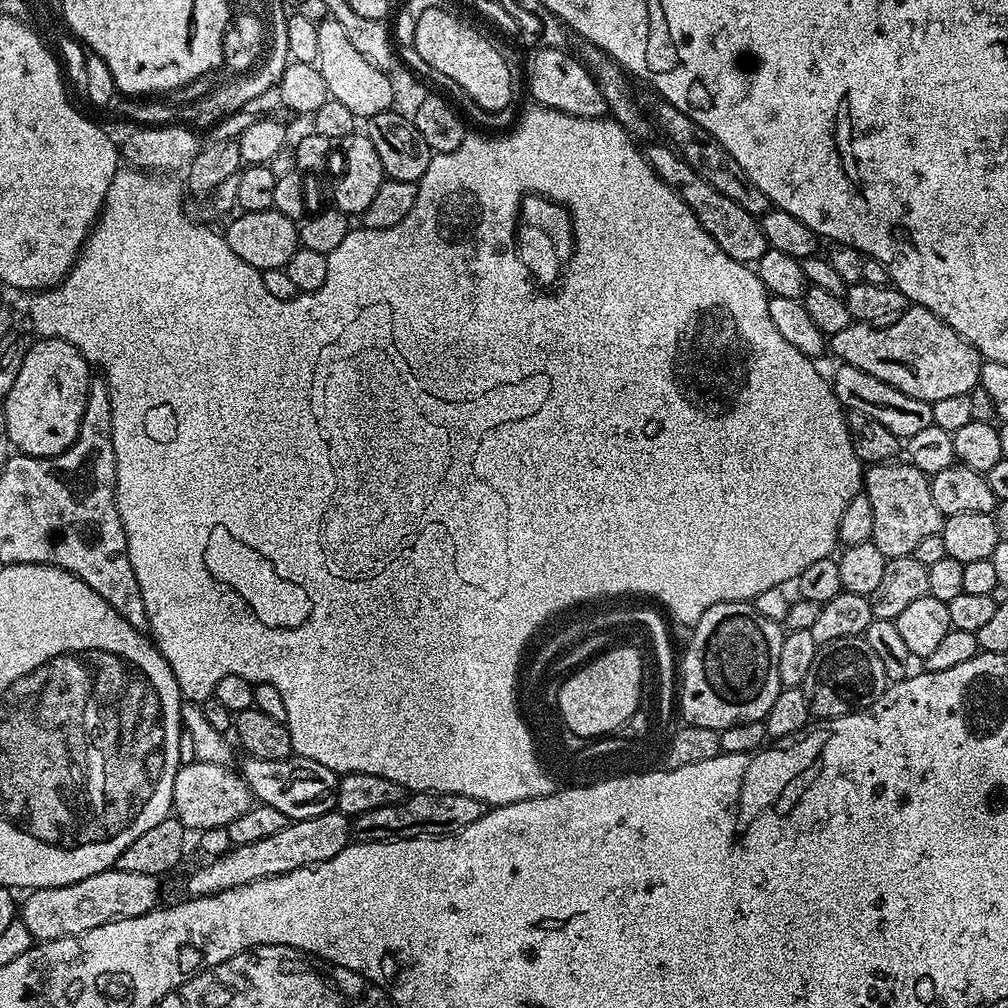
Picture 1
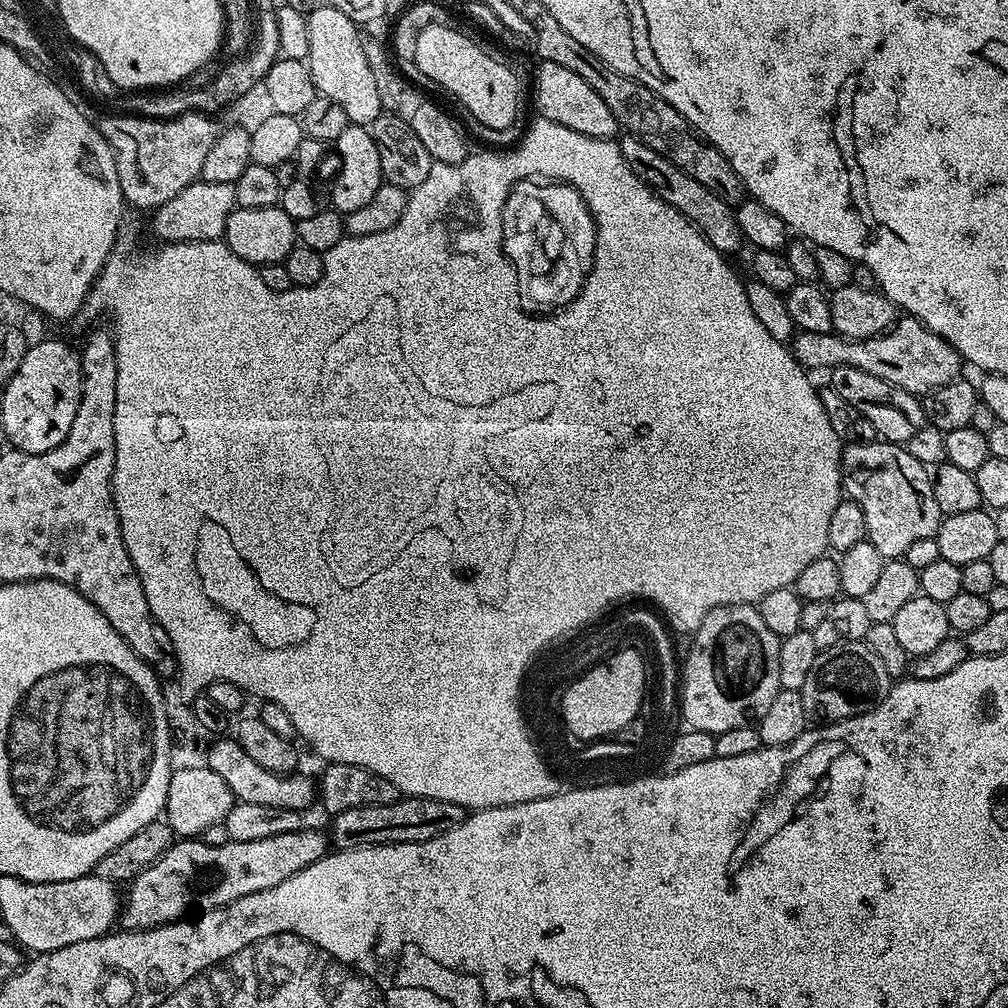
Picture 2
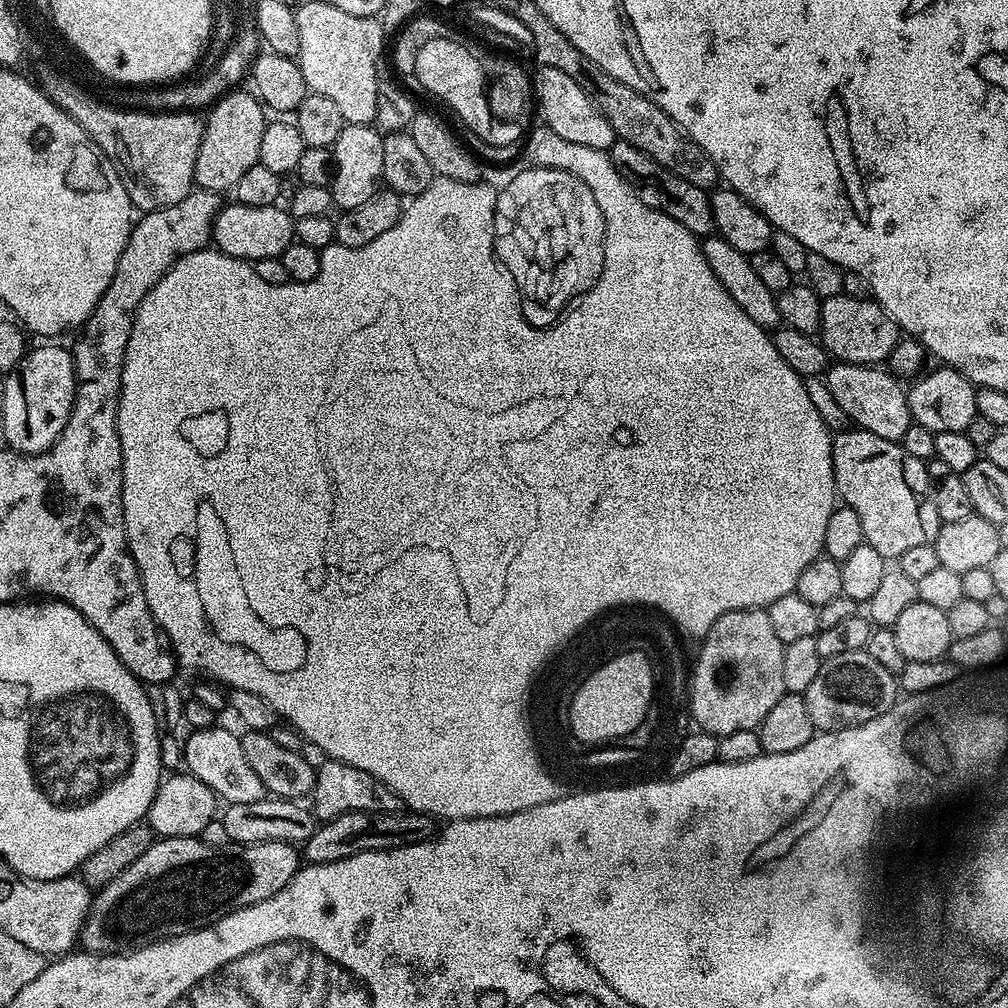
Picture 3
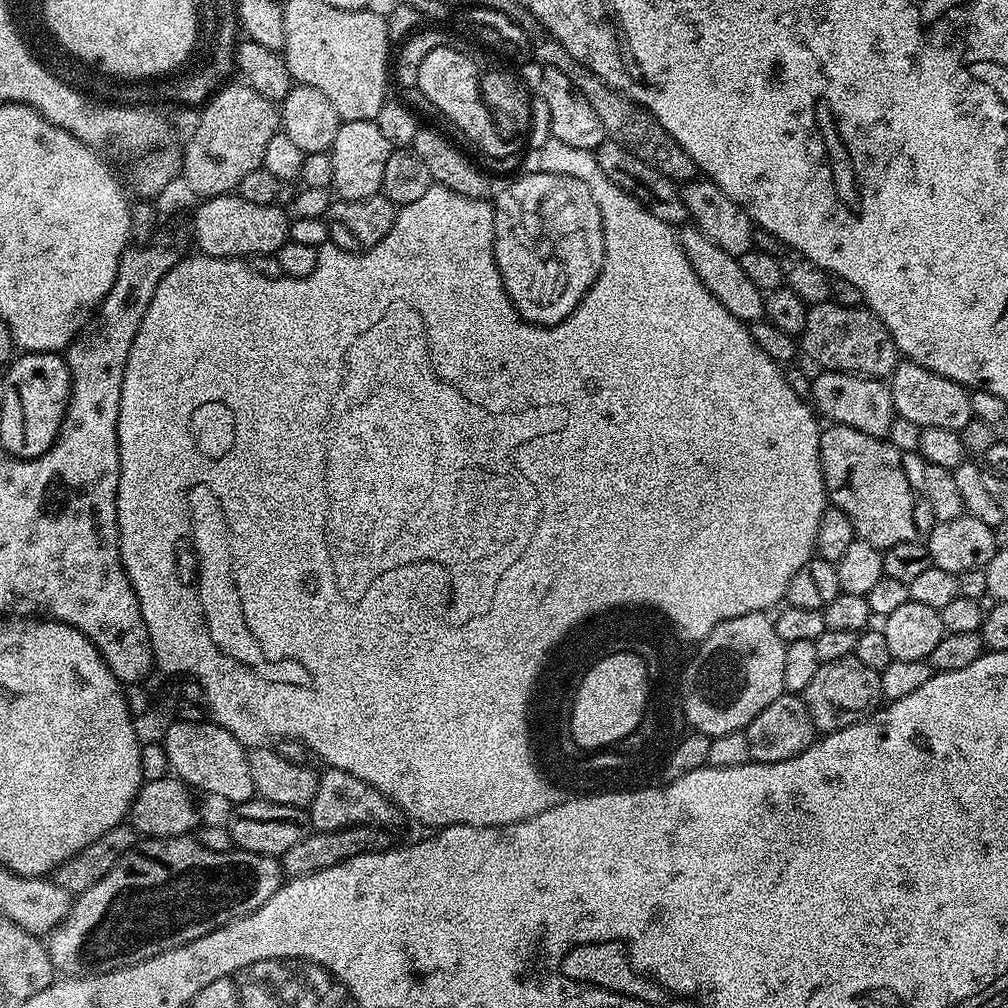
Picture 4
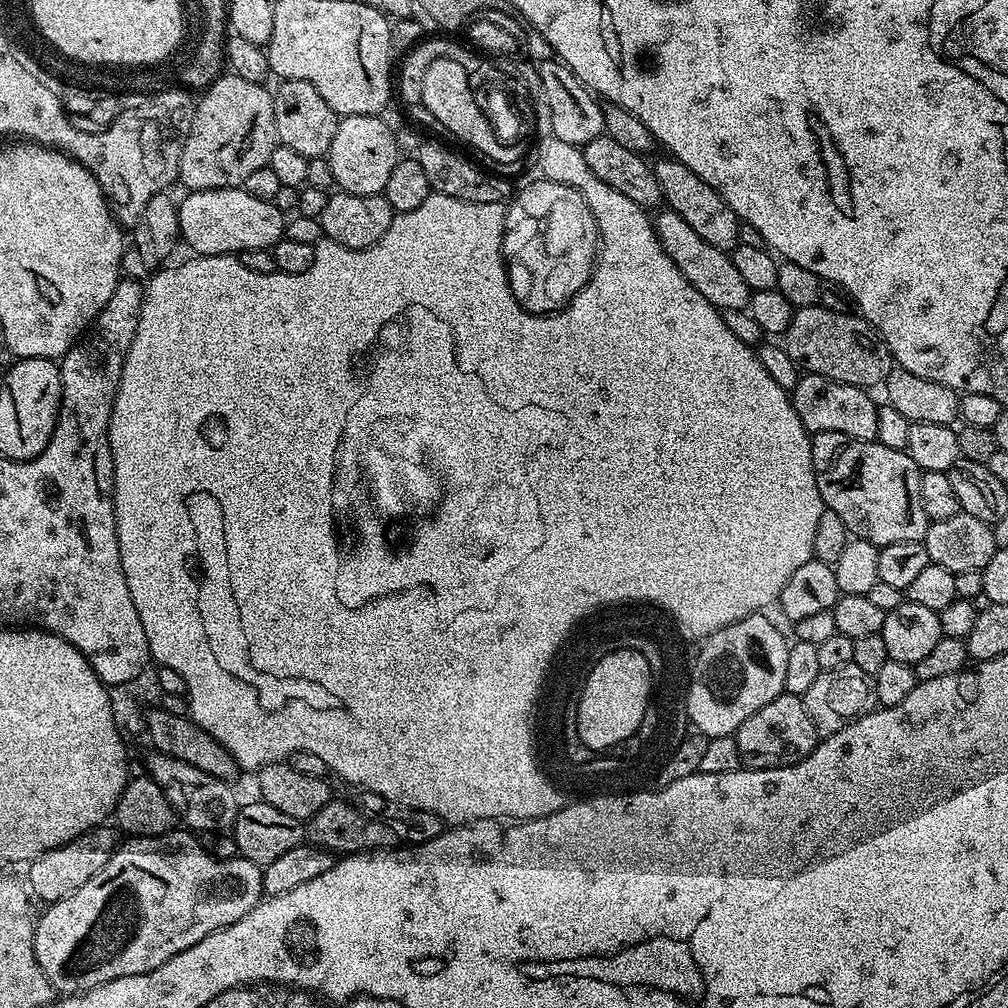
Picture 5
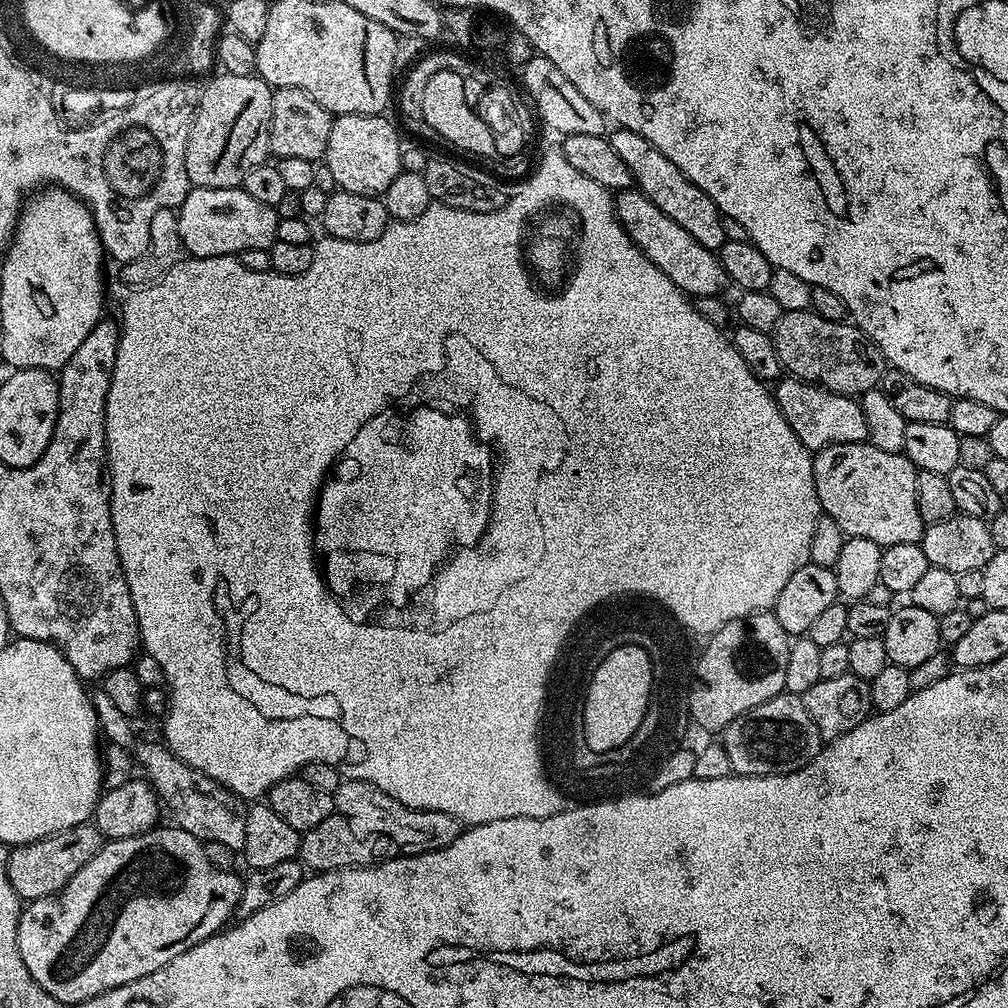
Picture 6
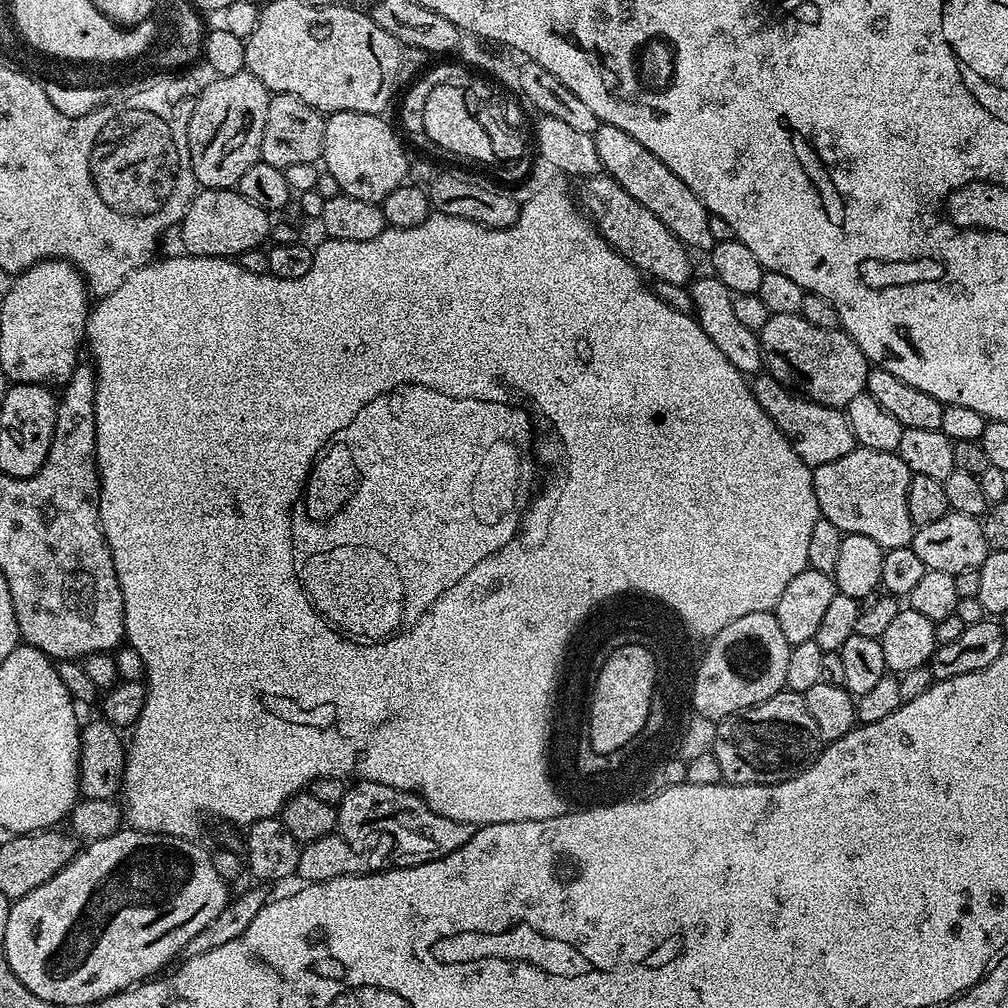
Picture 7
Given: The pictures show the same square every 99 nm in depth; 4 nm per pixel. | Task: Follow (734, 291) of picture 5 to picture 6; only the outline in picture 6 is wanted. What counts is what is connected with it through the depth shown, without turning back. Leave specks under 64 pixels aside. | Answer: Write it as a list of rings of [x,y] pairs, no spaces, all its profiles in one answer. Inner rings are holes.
[[[625,190],[615,193],[616,217],[620,220],[620,225],[626,230],[626,234],[640,247],[650,262],[684,291],[684,295],[689,298],[697,296],[720,296],[724,287],[729,287],[730,281],[726,270],[722,270],[722,262],[719,255],[713,249],[702,246],[674,218],[666,218],[658,206],[646,194],[638,190]]]

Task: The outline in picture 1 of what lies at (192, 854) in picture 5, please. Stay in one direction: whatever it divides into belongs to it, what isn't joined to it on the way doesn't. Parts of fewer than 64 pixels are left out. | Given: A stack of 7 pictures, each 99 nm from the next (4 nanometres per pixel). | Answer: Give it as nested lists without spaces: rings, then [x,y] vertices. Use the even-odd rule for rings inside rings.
[[[335,810],[318,814],[318,818],[293,820],[285,828],[278,830],[278,834],[270,834],[270,838],[235,845],[229,848],[224,856],[209,859],[204,862],[208,864],[194,869],[188,876],[187,895],[194,897],[218,894],[234,886],[253,884],[254,881],[262,878],[286,874],[290,870],[298,870],[318,862],[326,862],[334,858],[334,854],[347,848],[352,839],[352,825],[349,817]]]

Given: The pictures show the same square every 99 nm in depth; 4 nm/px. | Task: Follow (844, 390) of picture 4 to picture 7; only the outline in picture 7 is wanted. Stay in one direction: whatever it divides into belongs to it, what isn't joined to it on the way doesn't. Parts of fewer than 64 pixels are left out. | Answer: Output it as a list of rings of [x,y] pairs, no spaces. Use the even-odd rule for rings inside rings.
[[[760,374],[751,381],[750,391],[754,394],[754,398],[758,398],[758,406],[762,406],[762,410],[766,410],[766,414],[770,414],[774,426],[778,426],[778,430],[782,430],[782,434],[788,439],[790,446],[794,446],[794,454],[798,454],[798,458],[802,458],[802,462],[806,462],[811,469],[817,468],[826,462],[834,462],[834,458],[842,458],[842,454],[850,454],[858,447],[854,438],[854,430],[850,430],[850,422],[841,409],[820,404],[807,395],[804,395],[805,397],[795,396],[784,383],[783,379],[771,374]]]

